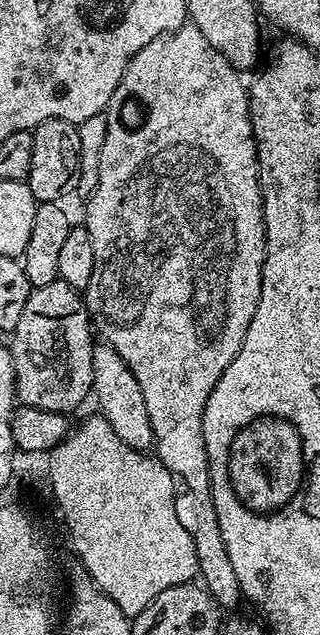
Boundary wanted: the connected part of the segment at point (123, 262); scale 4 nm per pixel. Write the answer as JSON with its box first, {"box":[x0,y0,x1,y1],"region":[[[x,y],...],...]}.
{"box":[84,24,266,612],"region":[[[192,24],[181,26],[181,28],[175,30],[173,34],[160,36],[156,40],[152,40],[152,44],[144,44],[144,48],[140,48],[140,52],[136,52],[136,56],[128,64],[128,68],[124,72],[124,76],[120,80],[116,92],[112,92],[112,100],[108,103],[104,111],[106,116],[106,128],[102,135],[104,148],[100,148],[98,183],[94,190],[89,191],[88,198],[90,198],[90,203],[86,206],[86,219],[84,219],[86,231],[92,236],[92,248],[96,252],[96,264],[92,268],[92,280],[84,292],[86,308],[90,311],[90,317],[100,338],[100,333],[102,333],[101,341],[105,343],[105,345],[111,346],[120,354],[121,360],[124,360],[124,364],[127,365],[128,369],[131,370],[132,375],[135,376],[137,383],[140,384],[140,389],[144,394],[144,401],[147,404],[148,416],[151,417],[151,426],[154,429],[154,443],[152,450],[158,461],[164,464],[164,468],[168,468],[168,472],[174,477],[174,481],[178,485],[177,489],[174,491],[176,516],[180,520],[180,524],[184,524],[184,528],[188,531],[188,536],[192,536],[192,544],[196,544],[196,560],[198,561],[198,574],[200,575],[201,585],[206,587],[206,591],[215,598],[219,607],[226,612],[236,609],[238,601],[243,601],[244,595],[240,588],[240,584],[236,580],[236,572],[232,569],[232,560],[228,560],[228,548],[224,548],[224,536],[220,536],[220,524],[218,523],[218,517],[216,516],[214,497],[210,491],[210,457],[208,456],[206,445],[204,444],[204,408],[208,404],[208,398],[212,396],[212,392],[216,388],[220,376],[224,376],[228,364],[232,364],[232,360],[236,360],[236,352],[240,352],[240,344],[244,344],[244,336],[248,336],[248,324],[252,324],[252,316],[256,316],[256,304],[262,295],[262,265],[266,259],[266,225],[264,224],[264,208],[262,207],[262,189],[258,183],[258,143],[254,140],[254,129],[252,128],[252,120],[250,119],[250,95],[248,93],[248,86],[244,81],[244,78],[242,82],[242,78],[243,75],[235,70],[234,65],[224,56],[220,56],[220,52],[216,52],[216,48],[212,48],[212,44],[208,44],[208,39],[205,38],[204,32],[200,32],[200,28],[196,28]]]}

